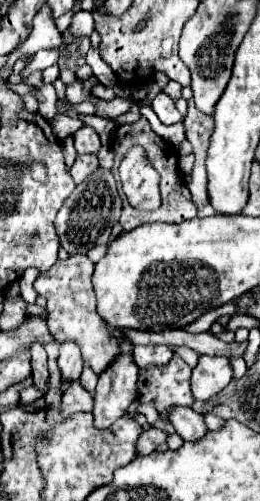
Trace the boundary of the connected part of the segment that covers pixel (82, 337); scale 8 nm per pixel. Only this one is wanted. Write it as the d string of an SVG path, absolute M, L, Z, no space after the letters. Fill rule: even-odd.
M69 255L67 261L57 261L47 273L41 273L35 281L35 291L47 299L49 313L49 331L51 335L63 341L75 341L83 353L83 361L91 365L91 369L99 375L115 357L119 357L119 341L109 335L105 321L97 313L97 301L91 285L91 275L95 271L93 261L87 255Z

